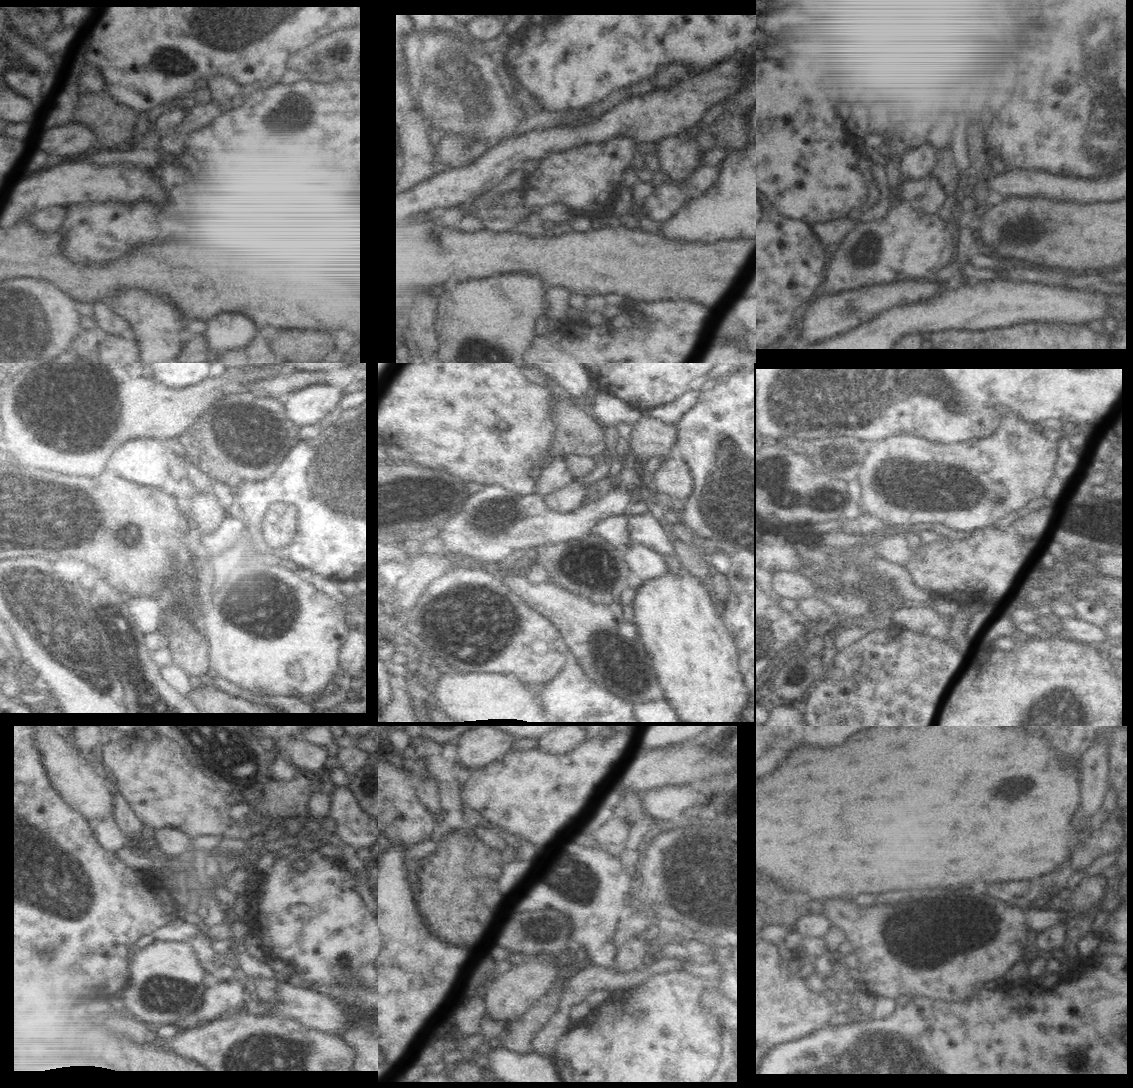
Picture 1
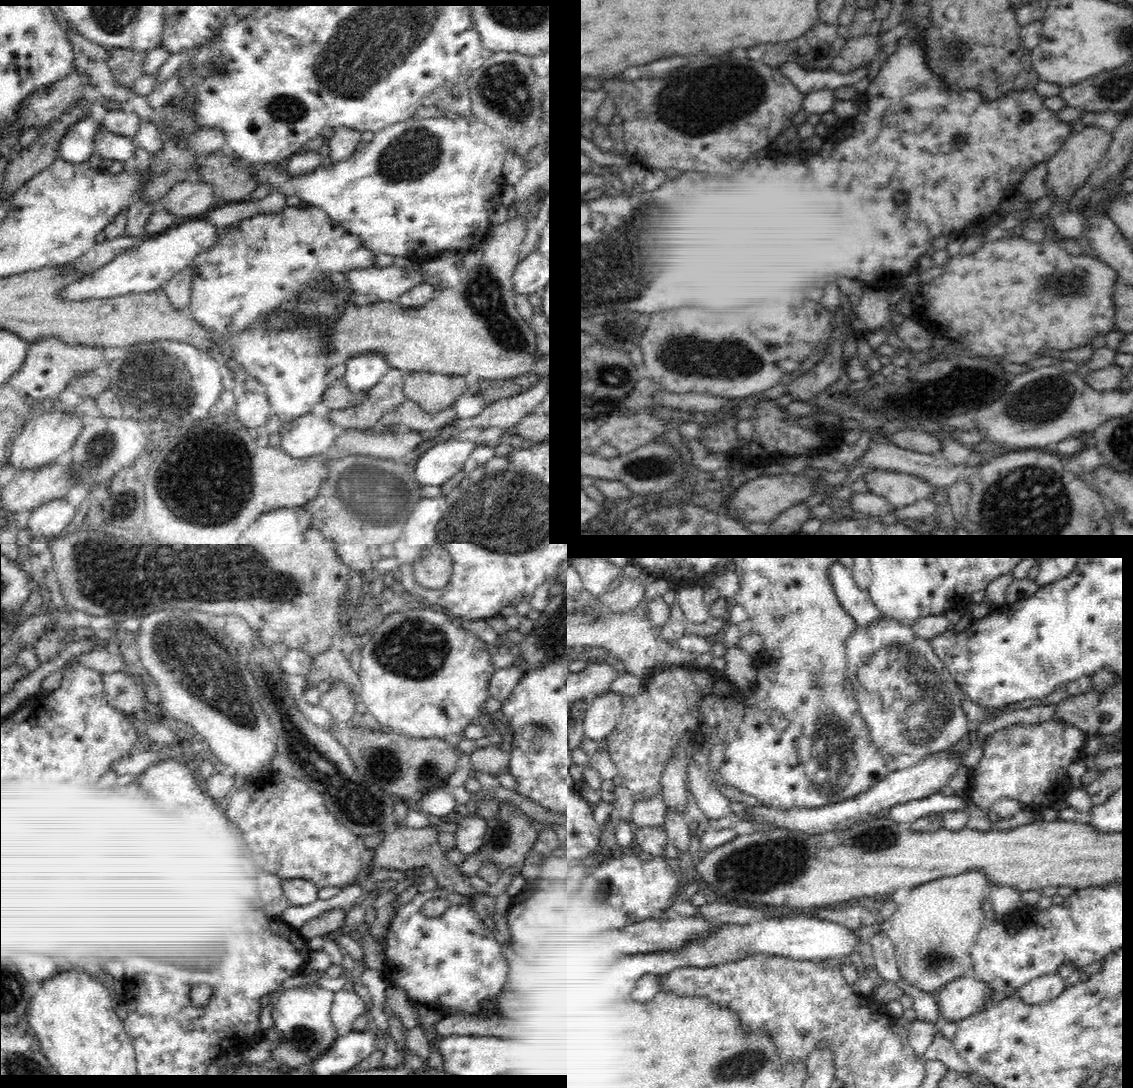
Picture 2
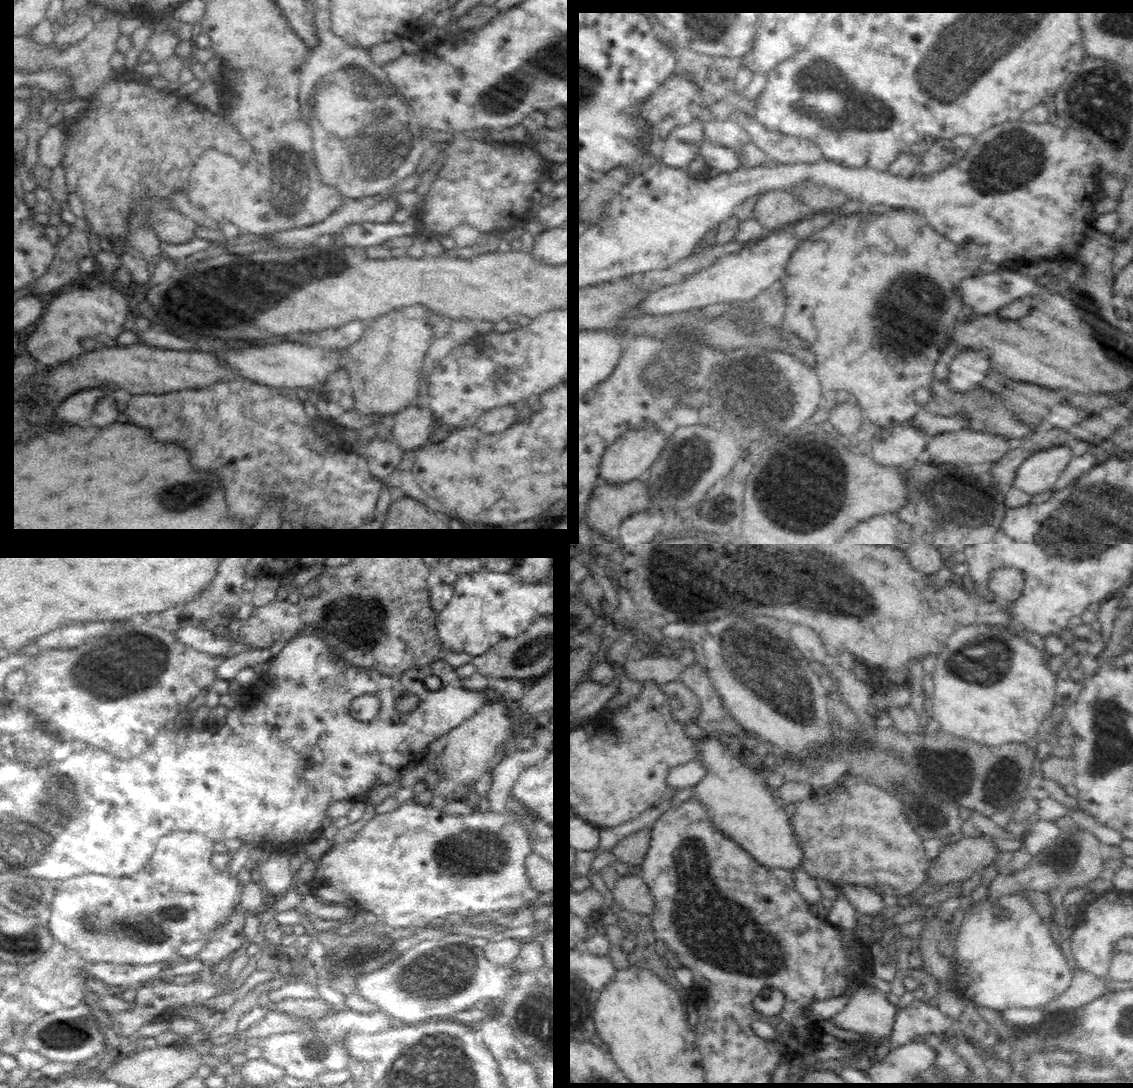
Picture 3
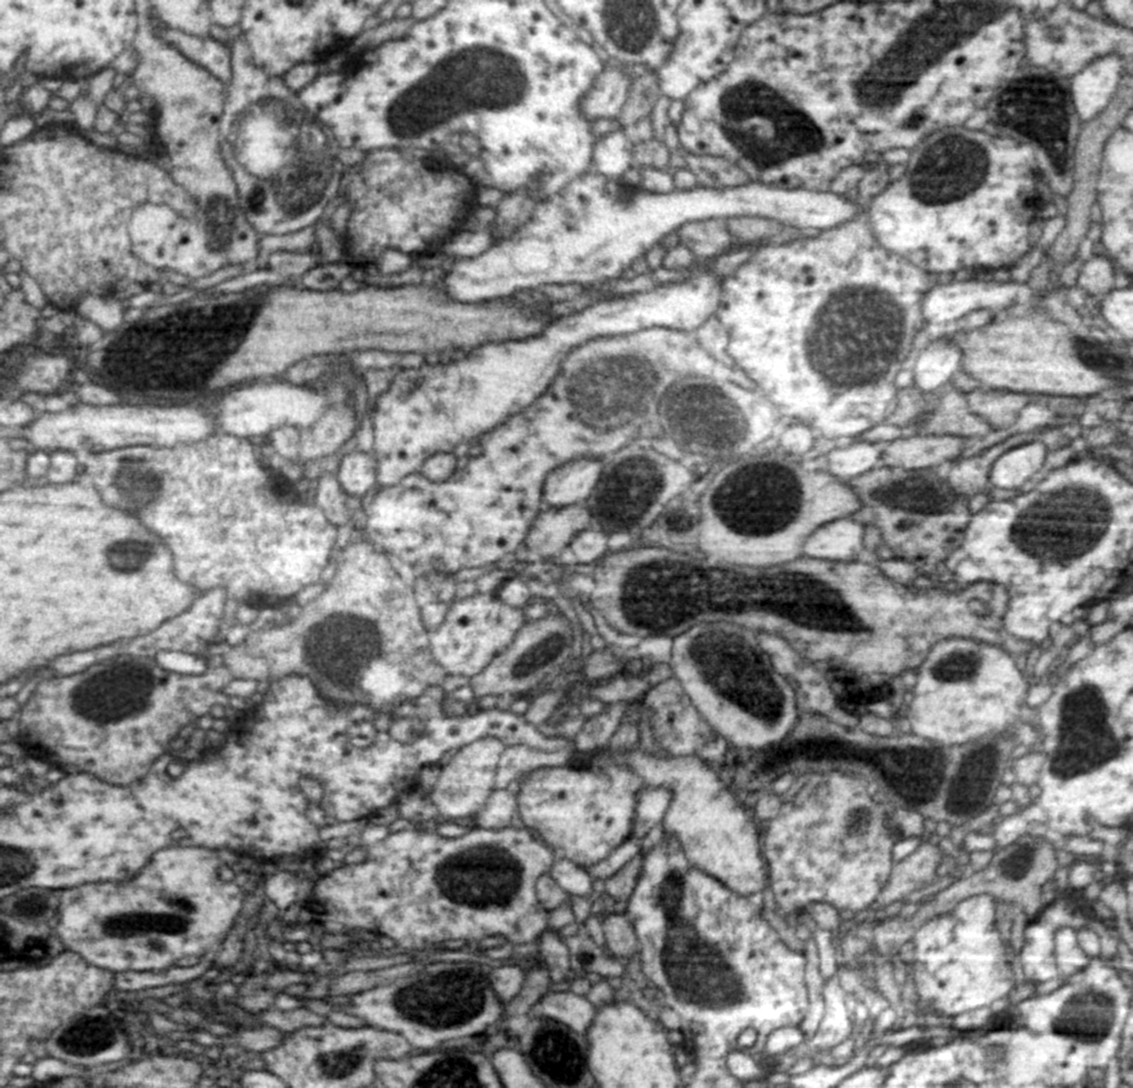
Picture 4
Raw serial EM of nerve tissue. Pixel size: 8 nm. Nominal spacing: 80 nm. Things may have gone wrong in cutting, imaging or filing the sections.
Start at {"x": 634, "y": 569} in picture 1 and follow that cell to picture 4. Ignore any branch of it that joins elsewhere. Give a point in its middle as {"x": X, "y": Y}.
{"x": 564, "y": 1007}

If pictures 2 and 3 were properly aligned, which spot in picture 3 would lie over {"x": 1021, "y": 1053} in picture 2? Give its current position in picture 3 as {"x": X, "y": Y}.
{"x": 479, "y": 480}

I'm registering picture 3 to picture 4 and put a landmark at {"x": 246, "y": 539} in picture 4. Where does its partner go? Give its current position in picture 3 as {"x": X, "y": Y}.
{"x": 290, "y": 487}

